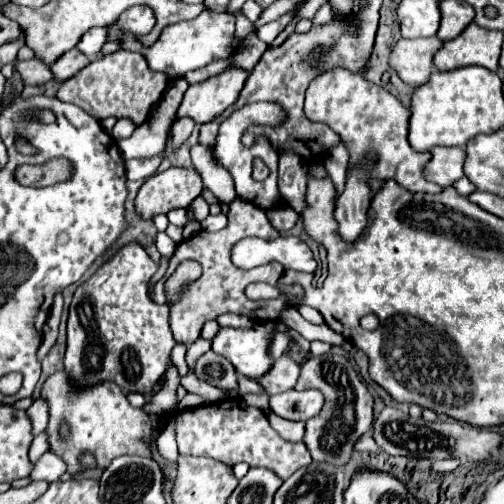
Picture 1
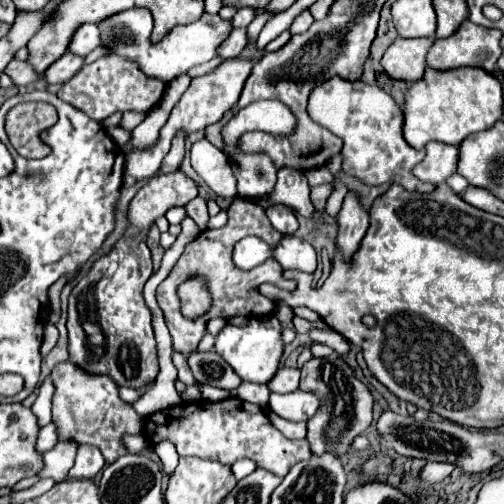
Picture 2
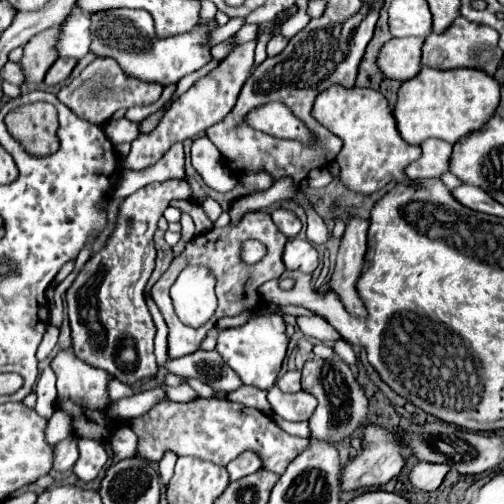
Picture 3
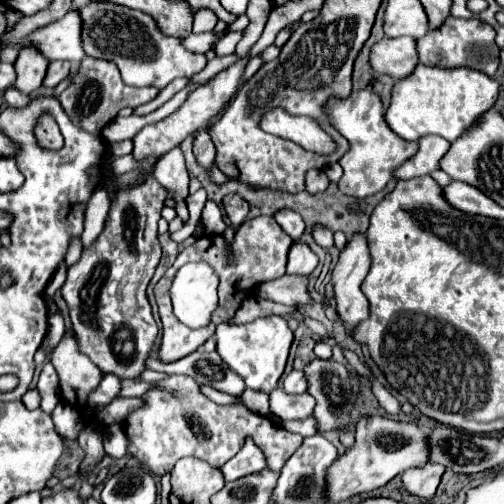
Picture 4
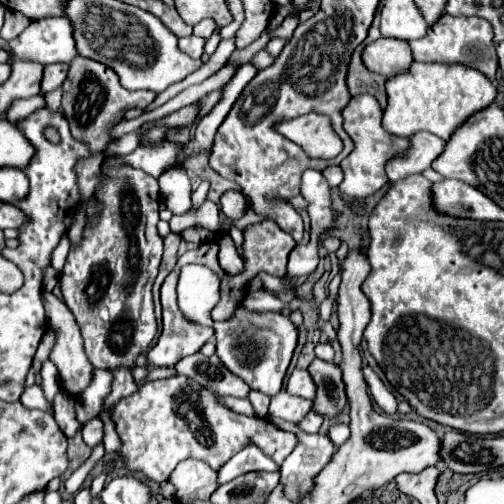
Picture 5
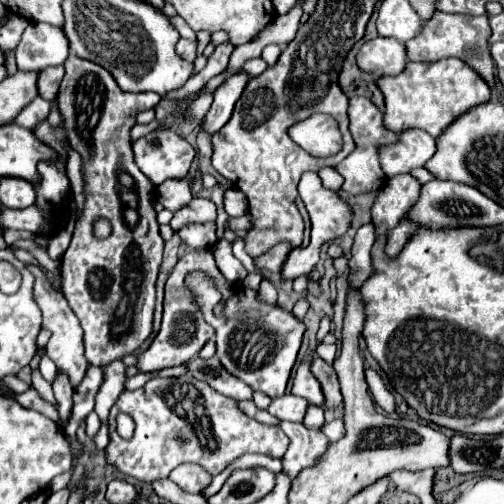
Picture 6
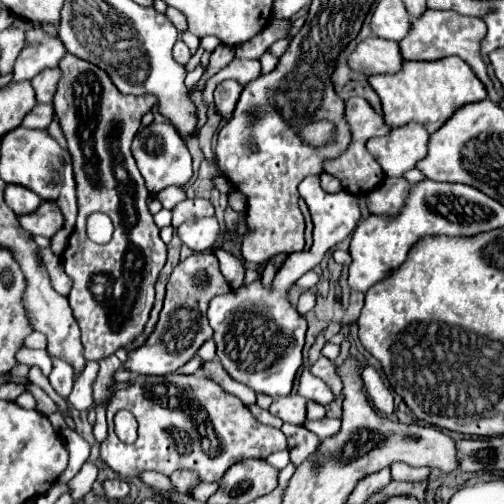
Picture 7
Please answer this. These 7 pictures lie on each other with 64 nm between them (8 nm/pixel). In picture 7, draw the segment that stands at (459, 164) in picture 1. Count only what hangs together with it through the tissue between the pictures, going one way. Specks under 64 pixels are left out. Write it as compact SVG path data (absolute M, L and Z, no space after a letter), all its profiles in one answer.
M416 124L394 128L384 138L372 138L368 150L386 176L402 176L428 154L428 132Z

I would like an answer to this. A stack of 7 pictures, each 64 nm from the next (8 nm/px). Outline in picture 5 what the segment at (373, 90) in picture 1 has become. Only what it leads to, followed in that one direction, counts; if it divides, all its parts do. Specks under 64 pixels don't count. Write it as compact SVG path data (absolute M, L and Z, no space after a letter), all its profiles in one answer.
M372 94L352 96L352 100L342 110L342 116L344 116L344 130L352 138L354 150L340 162L344 170L344 180L338 188L352 198L366 198L378 192L388 182L388 176L384 170L386 162L400 156L400 152L410 150L412 142L408 138L394 136L382 128L382 108Z

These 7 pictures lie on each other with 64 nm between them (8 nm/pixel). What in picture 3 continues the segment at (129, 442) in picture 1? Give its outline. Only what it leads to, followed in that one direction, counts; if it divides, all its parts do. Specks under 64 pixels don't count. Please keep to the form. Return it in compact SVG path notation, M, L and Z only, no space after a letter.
M72 347L58 353L50 366L57 377L56 408L70 416L74 434L78 438L90 438L90 440L100 442L104 446L104 450L108 452L108 458L114 458L114 452L110 448L110 440L112 440L112 434L114 434L114 428L118 426L118 422L114 418L110 418L110 414L108 414L108 408L112 404L110 396L108 396L110 376L104 370L88 368L88 364L84 364L82 360L76 360Z

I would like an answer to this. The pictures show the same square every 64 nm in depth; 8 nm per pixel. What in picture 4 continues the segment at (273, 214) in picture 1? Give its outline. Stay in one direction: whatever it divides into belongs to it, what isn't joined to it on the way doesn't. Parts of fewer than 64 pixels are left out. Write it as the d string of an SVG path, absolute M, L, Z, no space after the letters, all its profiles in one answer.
M285 208L278 210L273 217L276 222L280 224L280 228L284 228L284 232L286 232L290 238L298 240L298 238L302 236L302 232L304 232L304 220L300 218L298 212Z

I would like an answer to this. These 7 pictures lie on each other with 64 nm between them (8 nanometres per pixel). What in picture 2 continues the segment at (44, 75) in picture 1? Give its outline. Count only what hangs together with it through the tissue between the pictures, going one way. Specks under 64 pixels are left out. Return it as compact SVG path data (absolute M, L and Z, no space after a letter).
M12 60L12 62L8 64L6 72L10 74L10 78L14 80L16 86L28 86L28 84L38 82L40 78L44 78L44 76L40 76L28 62L22 62L22 60Z

